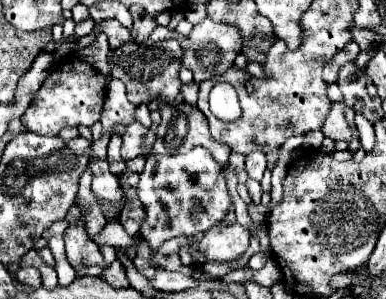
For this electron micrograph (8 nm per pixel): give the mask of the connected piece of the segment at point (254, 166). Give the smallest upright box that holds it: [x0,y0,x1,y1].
[246,152,266,180]

